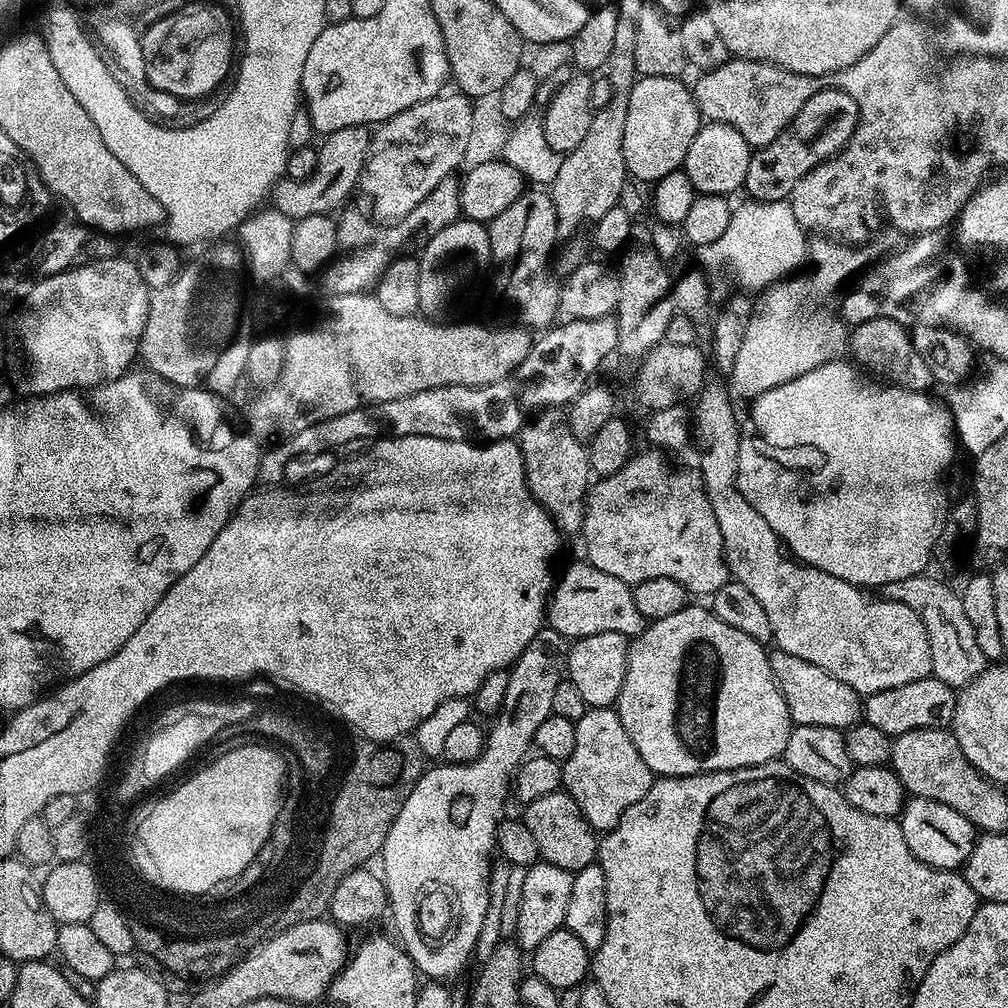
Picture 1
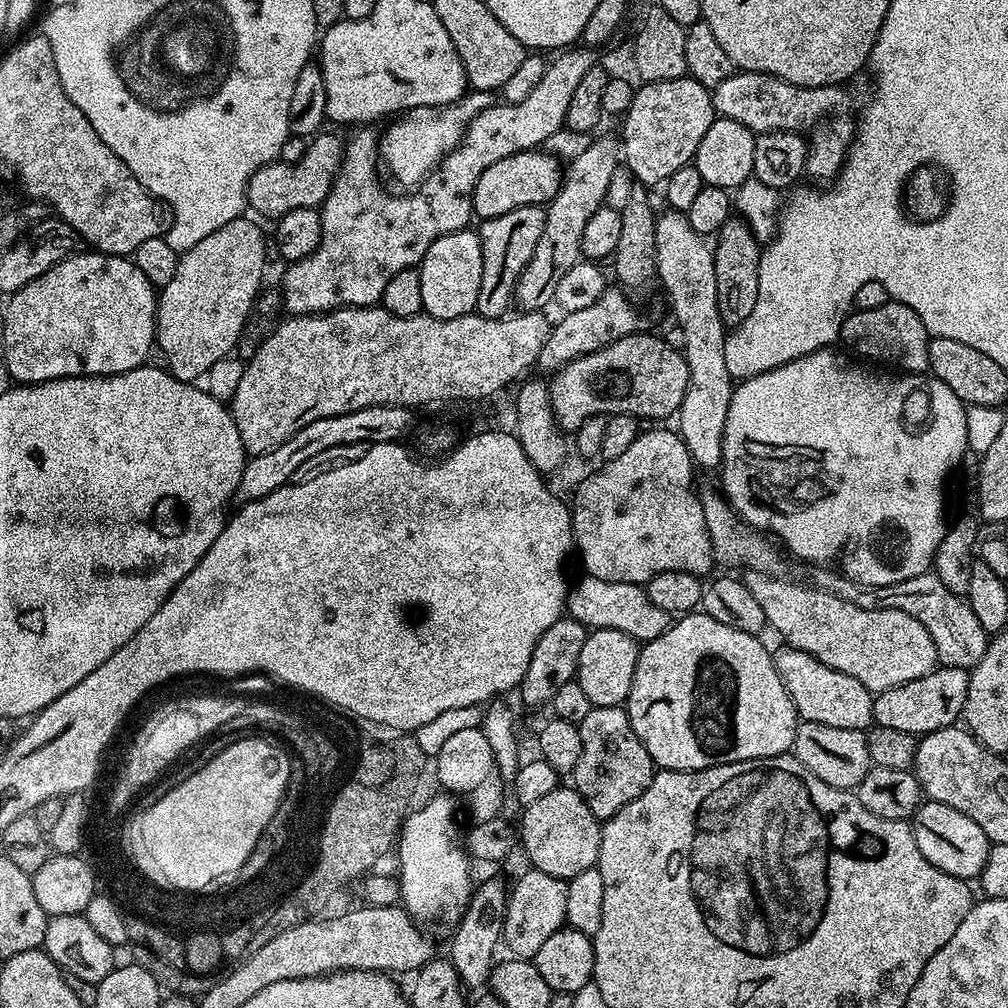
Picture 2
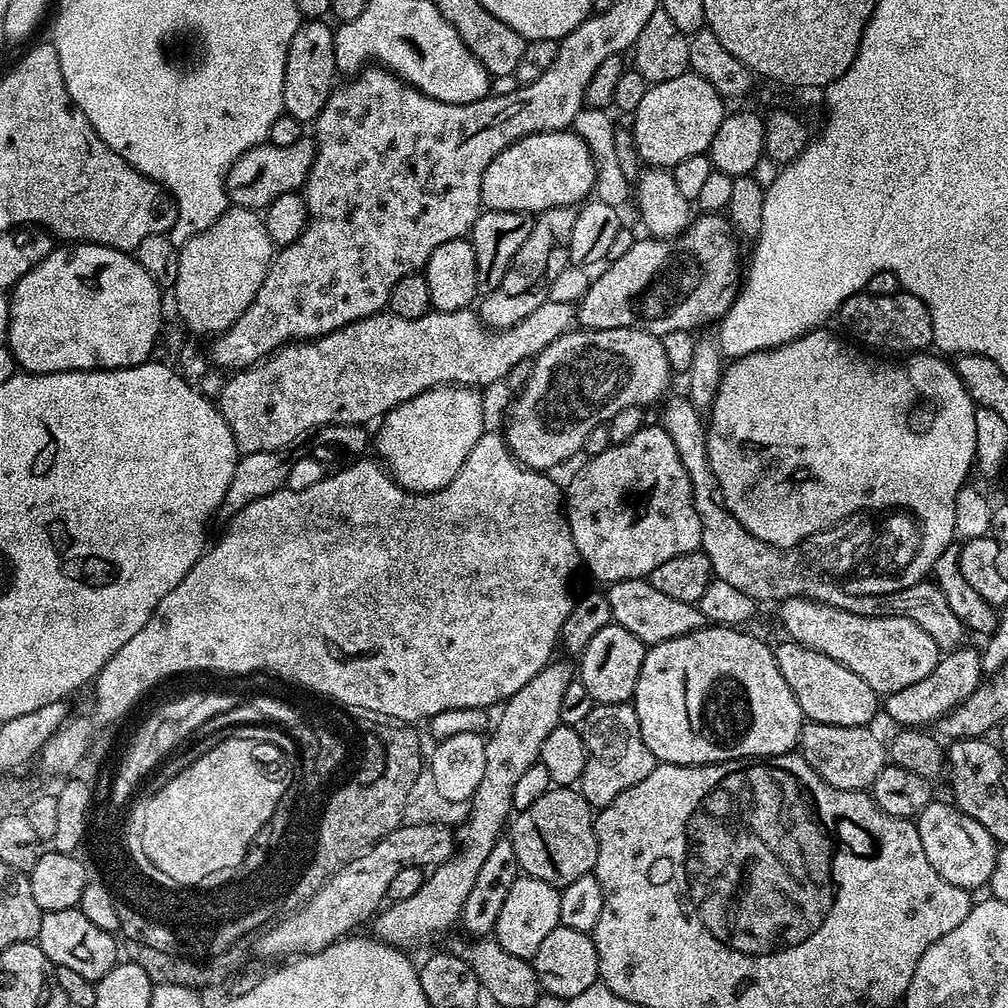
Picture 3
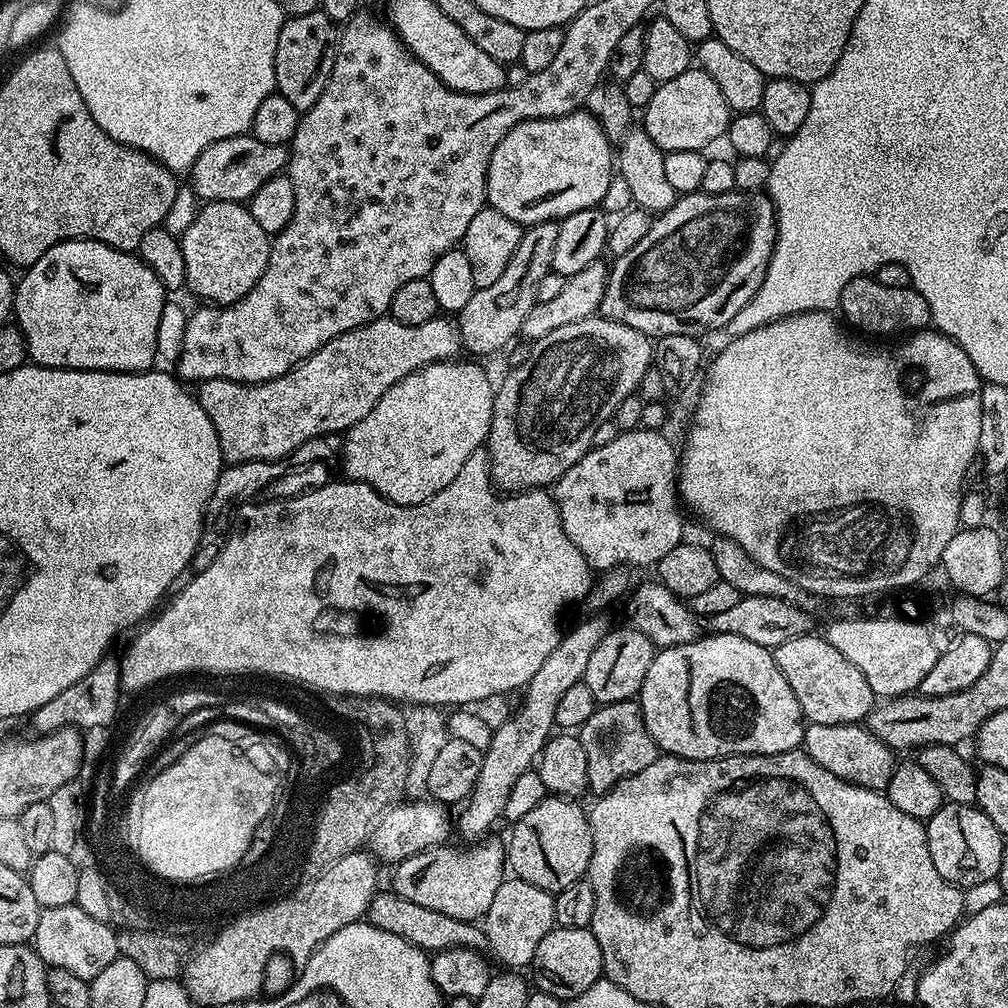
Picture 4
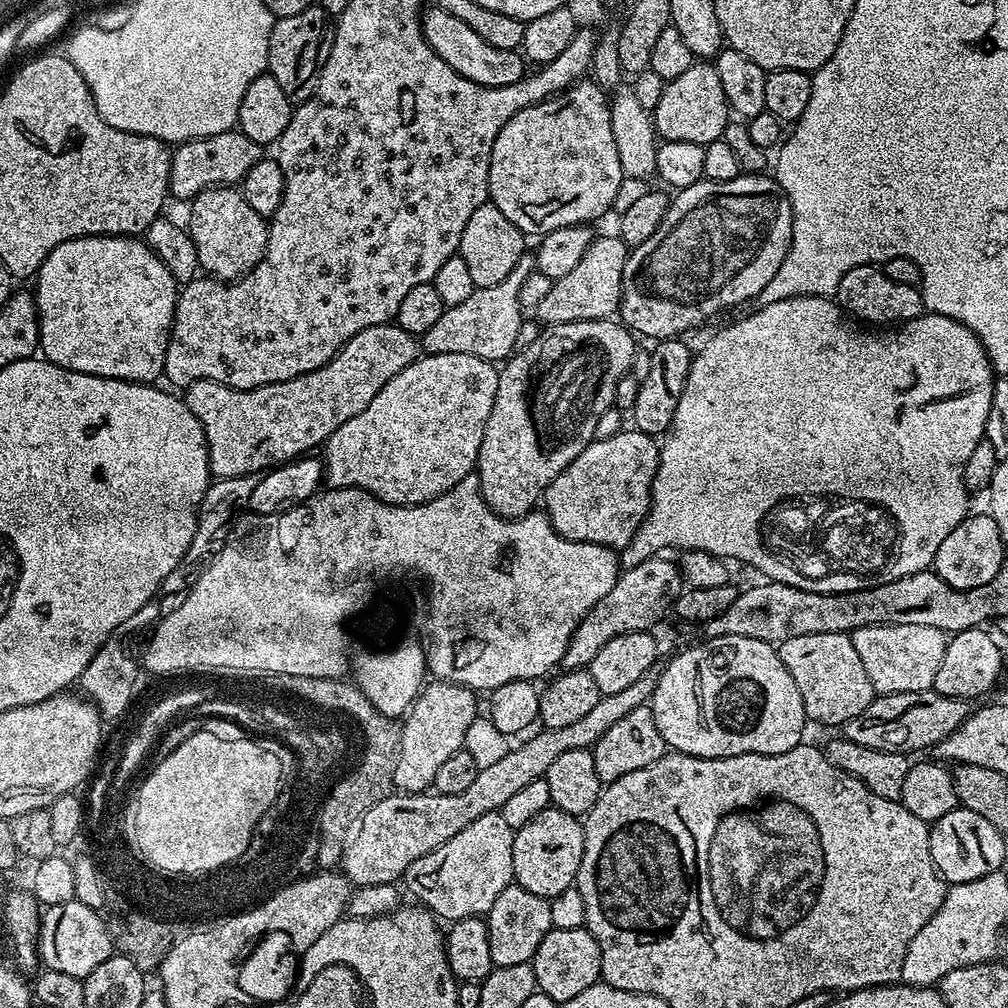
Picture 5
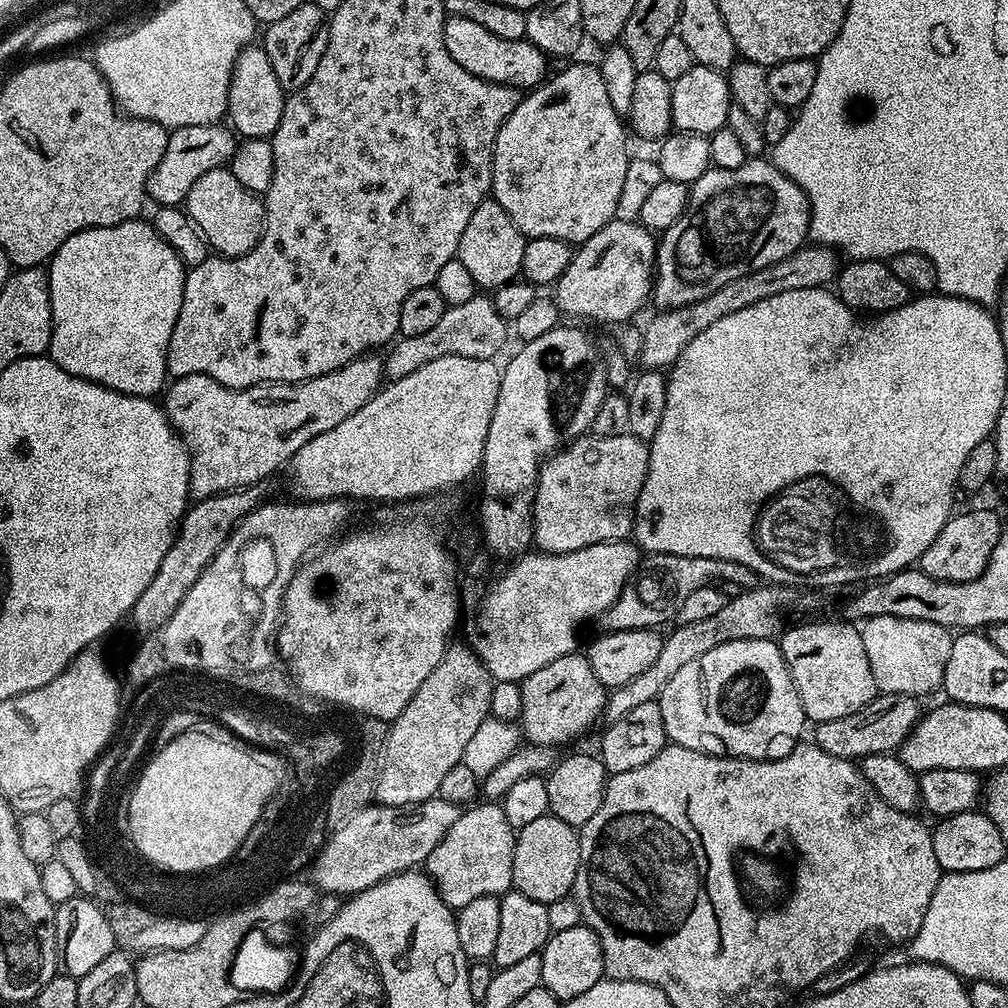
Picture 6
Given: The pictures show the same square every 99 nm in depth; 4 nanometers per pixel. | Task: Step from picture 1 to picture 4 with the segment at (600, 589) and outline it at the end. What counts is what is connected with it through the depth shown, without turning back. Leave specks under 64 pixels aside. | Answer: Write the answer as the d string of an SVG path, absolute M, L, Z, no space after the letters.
M659 582L640 584L628 600L628 620L631 627L637 628L657 649L686 646L704 636L734 634L746 638L746 642L755 642L757 646L775 650L782 642L790 642L795 636L806 636L813 631L813 613L794 606L782 598L765 596L741 596L740 601L731 610L723 614L694 614L691 603L679 600L666 586Z

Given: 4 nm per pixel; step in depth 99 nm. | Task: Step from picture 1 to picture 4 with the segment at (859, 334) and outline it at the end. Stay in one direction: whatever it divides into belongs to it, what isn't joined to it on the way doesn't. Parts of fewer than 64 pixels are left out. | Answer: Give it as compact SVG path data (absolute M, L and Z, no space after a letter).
M871 275L851 279L842 289L839 304L839 313L846 322L848 320L858 329L870 334L894 334L896 332L906 334L921 331L929 327L932 321L926 298L918 294L916 288L893 289L878 282Z

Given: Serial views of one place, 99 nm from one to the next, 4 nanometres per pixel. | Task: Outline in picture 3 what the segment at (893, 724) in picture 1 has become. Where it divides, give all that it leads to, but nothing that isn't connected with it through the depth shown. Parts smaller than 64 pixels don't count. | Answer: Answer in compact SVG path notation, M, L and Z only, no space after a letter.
M961 646L945 651L941 655L938 666L922 678L922 682L913 682L911 686L905 686L897 692L887 693L885 702L882 704L882 712L889 716L894 723L904 728L923 729L924 724L939 721L941 716L953 712L974 690L982 683L982 669L980 667L980 652L977 649Z

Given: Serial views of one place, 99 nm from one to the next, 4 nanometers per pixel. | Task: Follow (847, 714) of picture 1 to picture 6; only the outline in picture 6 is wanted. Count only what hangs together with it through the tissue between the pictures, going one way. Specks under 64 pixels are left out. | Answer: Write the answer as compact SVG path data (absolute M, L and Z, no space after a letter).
M837 618L820 620L817 624L800 624L797 628L788 626L778 643L809 721L846 718L846 714L862 710L862 706L878 695L870 658L866 658L866 646L862 646L860 629L855 623Z

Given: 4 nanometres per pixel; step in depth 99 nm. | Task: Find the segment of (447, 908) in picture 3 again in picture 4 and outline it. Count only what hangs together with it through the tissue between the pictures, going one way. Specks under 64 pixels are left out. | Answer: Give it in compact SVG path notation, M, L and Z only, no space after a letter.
M592 614L584 619L588 620L574 625L569 632L567 629L561 635L558 646L550 650L538 674L534 674L534 678L530 678L530 682L523 689L524 701L521 702L520 709L501 728L497 727L493 731L490 746L483 751L484 761L478 774L478 782L464 806L468 808L459 809L461 812L460 820L458 816L458 832L468 839L465 841L476 842L487 837L493 831L491 828L495 826L496 819L499 821L503 817L506 798L514 782L518 782L520 775L526 774L539 761L544 743L557 727L558 702L562 702L562 697L565 696L566 690L570 690L570 686L583 681L594 649L610 631L610 624L604 621L603 615Z

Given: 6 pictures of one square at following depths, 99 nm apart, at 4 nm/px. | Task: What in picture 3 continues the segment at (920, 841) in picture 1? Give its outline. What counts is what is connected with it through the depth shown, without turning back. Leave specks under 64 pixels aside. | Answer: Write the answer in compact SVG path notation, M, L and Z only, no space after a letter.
M940 798L933 799L915 817L918 838L922 838L922 846L926 850L926 858L930 858L930 866L959 888L983 888L991 881L994 862L998 851L998 842L974 818L966 815L955 803L943 804Z

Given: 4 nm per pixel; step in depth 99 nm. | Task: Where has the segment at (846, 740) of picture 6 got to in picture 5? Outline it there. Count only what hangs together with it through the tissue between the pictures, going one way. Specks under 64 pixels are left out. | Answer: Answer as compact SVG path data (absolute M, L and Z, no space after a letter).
M934 690L877 695L870 706L862 710L862 714L854 714L854 718L844 723L842 736L850 742L858 742L858 746L870 746L870 750L913 754L923 748L935 749L942 738L962 726L968 715L969 701L961 700L958 696L943 696Z

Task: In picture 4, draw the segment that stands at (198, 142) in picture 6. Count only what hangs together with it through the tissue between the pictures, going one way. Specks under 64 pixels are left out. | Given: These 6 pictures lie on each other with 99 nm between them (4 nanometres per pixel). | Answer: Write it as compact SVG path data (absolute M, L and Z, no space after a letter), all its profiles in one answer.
M251 134L222 138L206 148L192 167L191 191L201 201L234 200L246 202L271 176L279 176L288 167L289 149L283 144L258 142Z

